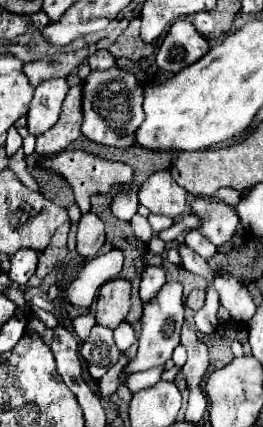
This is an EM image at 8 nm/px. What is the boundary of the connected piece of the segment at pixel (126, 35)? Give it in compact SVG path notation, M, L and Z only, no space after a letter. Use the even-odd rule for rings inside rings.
M140 16L130 20L128 28L122 32L122 36L118 36L116 44L110 46L110 52L116 58L128 58L132 62L140 58L148 58L154 52L154 44L146 44L140 38Z

